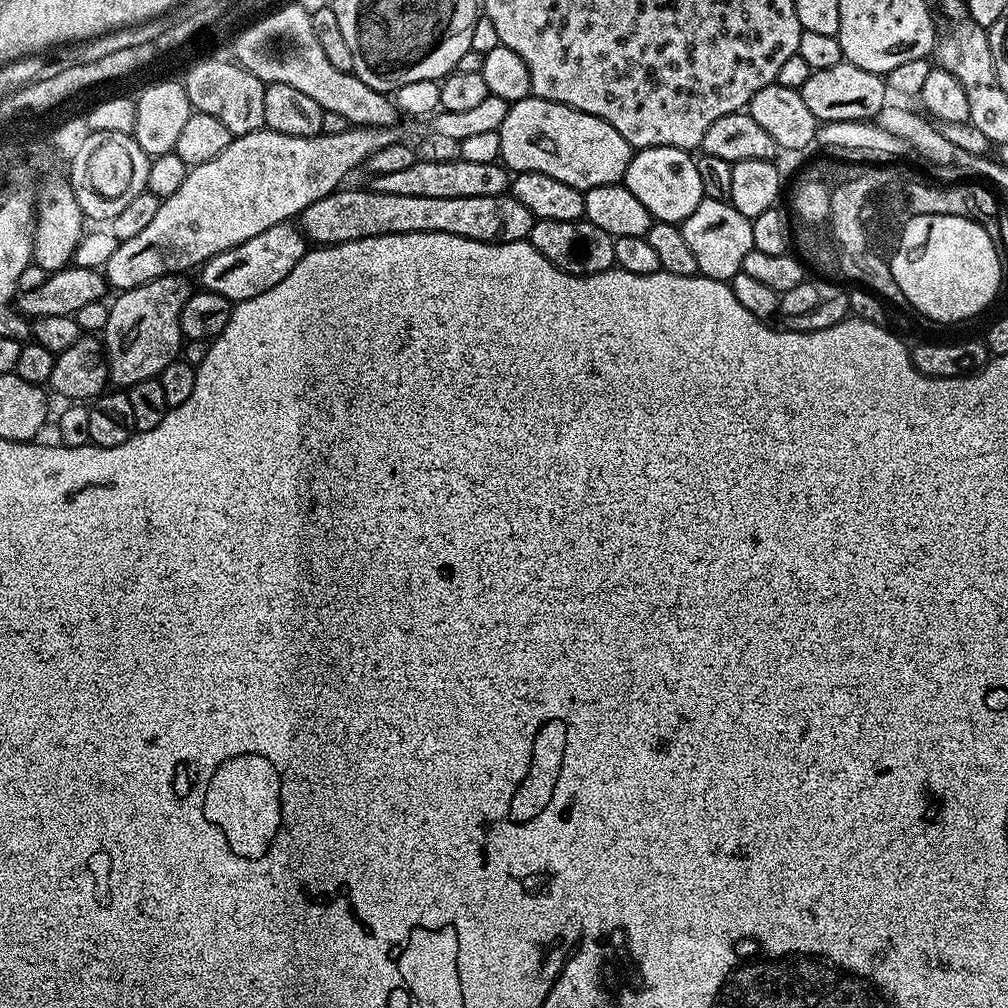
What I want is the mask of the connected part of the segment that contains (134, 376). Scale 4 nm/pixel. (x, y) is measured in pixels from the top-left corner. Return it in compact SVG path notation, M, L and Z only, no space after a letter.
M180 274L154 278L137 288L123 289L117 295L120 297L114 302L111 301L108 321L102 333L102 343L106 349L108 379L113 385L127 390L143 380L155 380L172 360L181 355L180 315L182 306L186 306L186 302L192 297L194 291L193 285L188 285L184 279L185 277Z

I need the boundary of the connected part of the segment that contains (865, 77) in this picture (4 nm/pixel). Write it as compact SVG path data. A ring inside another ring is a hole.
M847 62L830 66L830 70L813 71L798 91L810 114L814 114L817 122L825 124L851 120L875 121L876 115L890 100L889 85L881 73L862 70L862 66L854 66Z

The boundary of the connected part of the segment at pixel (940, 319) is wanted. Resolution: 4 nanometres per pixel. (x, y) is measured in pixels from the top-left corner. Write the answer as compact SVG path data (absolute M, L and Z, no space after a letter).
M928 216L928 220L912 220L912 228L904 232L904 244L900 244L900 256L896 256L896 280L904 292L918 306L918 313L940 324L956 324L976 316L996 296L1000 288L1000 263L1002 257L994 251L990 237L980 232L976 224L964 224L964 220L940 220L940 216Z

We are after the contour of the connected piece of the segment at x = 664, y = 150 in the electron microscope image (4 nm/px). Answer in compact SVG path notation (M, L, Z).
M658 146L639 149L633 155L622 183L634 198L638 198L638 202L642 202L642 206L646 206L653 221L661 220L667 224L683 224L694 210L698 210L698 202L706 199L693 153L683 152L681 148Z

